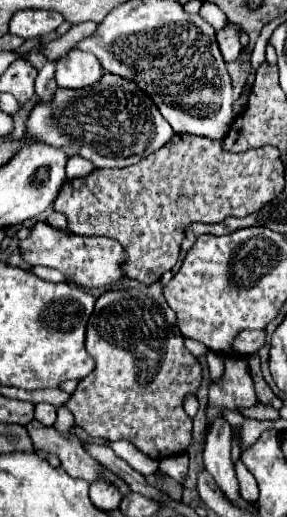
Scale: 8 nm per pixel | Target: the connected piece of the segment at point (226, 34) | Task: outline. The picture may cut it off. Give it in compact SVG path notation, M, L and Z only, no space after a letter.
M229 26L229 28L221 30L221 32L217 32L217 42L219 42L219 50L221 50L225 62L233 62L233 60L237 60L239 50L243 48L241 42L239 42L237 28Z

